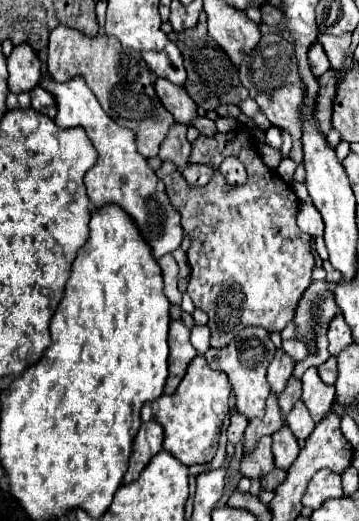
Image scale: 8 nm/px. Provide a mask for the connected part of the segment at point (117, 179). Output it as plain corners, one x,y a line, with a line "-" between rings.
47,75
41,79
41,87
55,97
55,103
57,103
55,125
57,127
81,125
87,131
87,137
91,139
93,147
99,153
97,163
85,175
85,187
87,187
87,195
91,199
91,205
101,207
107,203
115,203
115,205
123,207
135,219
137,227
143,231
143,237
151,245
155,259
159,259
165,253
175,251
183,239
181,217
171,207
171,201
165,193
163,181
149,167
147,159
137,151
135,133
131,129
119,127
101,109
97,97
87,87
87,83
81,75
65,81
65,83
57,83
55,79
51,79

